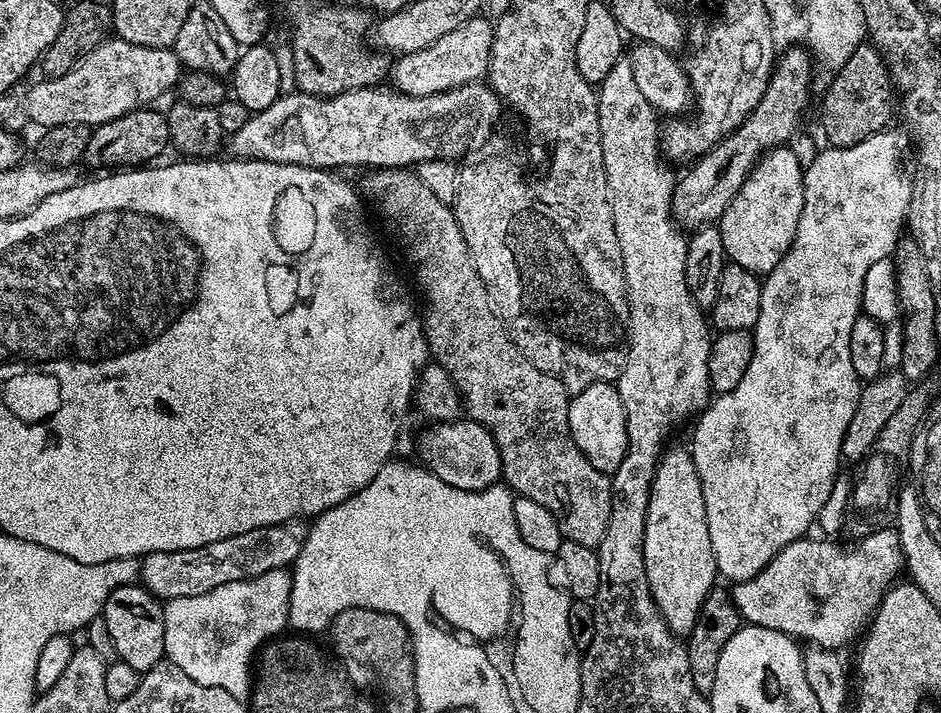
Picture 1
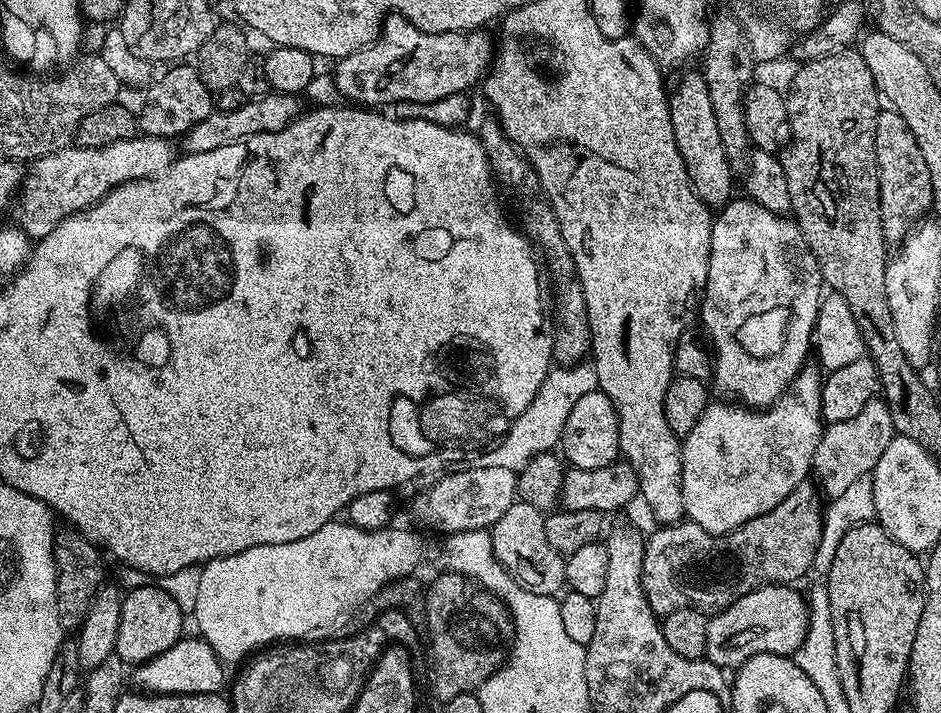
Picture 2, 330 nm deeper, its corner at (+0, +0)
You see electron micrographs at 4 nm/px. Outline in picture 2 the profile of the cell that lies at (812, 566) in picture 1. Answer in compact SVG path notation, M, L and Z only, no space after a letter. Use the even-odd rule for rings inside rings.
M764 584L761 588L747 592L742 598L733 600L728 608L719 609L708 622L704 651L706 659L711 664L717 664L721 670L735 670L758 654L769 652L779 656L792 656L800 649L808 633L808 602L803 595L799 596L796 590L787 584Z

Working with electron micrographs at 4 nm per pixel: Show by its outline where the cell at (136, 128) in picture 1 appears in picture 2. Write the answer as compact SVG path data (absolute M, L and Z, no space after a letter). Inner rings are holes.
M180 62L155 77L147 85L148 93L138 107L138 128L146 136L163 136L165 138L183 137L202 118L214 110L214 93L207 88L199 76L199 70L188 62ZM172 68L172 69L171 69ZM160 76L160 77L159 77Z

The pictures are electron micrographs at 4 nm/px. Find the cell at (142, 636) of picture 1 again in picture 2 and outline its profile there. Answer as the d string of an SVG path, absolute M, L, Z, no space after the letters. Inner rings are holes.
M144 582L141 588L136 588L132 593L125 595L120 601L122 614L118 622L118 636L116 638L115 655L119 656L128 666L139 666L147 660L153 660L158 654L170 650L185 635L184 620L186 614L162 590L152 582Z

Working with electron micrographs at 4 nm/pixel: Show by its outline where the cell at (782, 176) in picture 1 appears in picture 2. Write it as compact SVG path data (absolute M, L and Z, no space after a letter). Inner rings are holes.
M733 198L728 201L727 204L724 205L723 209L717 211L715 213L714 219L712 221L712 237L710 238L710 266L708 267L708 277L706 278L706 282L704 283L704 295L700 297L700 306L698 309L698 320L699 323L704 323L704 328L708 331L707 339L710 341L710 351L714 357L714 363L712 366L712 374L710 377L711 383L714 385L716 383L716 388L720 392L729 392L732 397L735 398L741 405L747 406L753 410L763 410L768 407L769 404L772 404L777 400L778 397L782 395L782 393L787 392L792 379L797 376L800 372L800 369L805 367L806 361L804 360L807 356L810 356L810 353L814 348L814 333L816 331L816 319L818 318L818 310L820 309L820 302L822 297L826 292L826 285L824 283L824 279L822 278L822 270L818 266L818 258L814 258L814 254L810 250L810 246L806 246L806 238L802 238L802 230L796 224L796 221L789 218L787 215L780 215L778 213L772 213L770 210L766 210L766 207L760 206L758 202L751 200L749 198Z

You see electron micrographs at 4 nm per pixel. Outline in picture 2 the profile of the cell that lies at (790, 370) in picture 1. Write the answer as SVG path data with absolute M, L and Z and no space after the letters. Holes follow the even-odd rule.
M805 366L792 379L788 391L763 410L753 410L735 403L709 403L702 418L698 418L694 430L683 437L680 449L685 517L713 536L727 536L735 528L774 510L774 506L778 506L782 498L786 498L800 484L805 483L812 470L814 450L818 450L820 435L826 427L820 414L821 387L821 369Z

